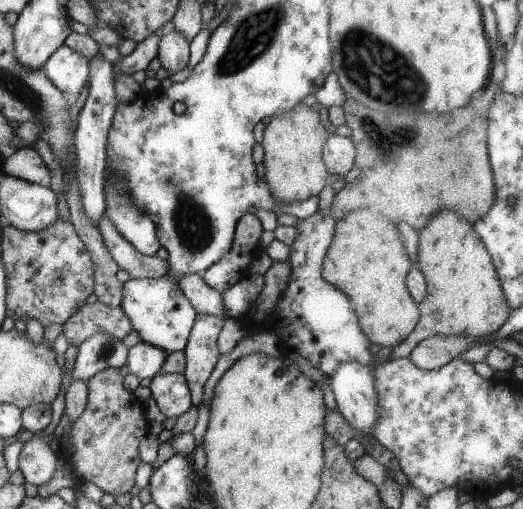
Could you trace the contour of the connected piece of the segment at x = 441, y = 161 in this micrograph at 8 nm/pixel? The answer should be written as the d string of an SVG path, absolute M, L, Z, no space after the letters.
M483 87L484 93L478 98L470 99L466 101L466 105L462 109L454 109L452 113L446 113L446 115L434 115L434 113L408 113L408 115L388 115L388 113L382 113L380 111L368 109L364 105L360 105L345 95L344 103L341 108L345 119L345 126L350 129L350 141L354 143L355 156L354 165L360 169L360 176L358 176L352 183L345 183L344 186L334 193L332 203L330 206L330 217L334 220L342 219L348 211L354 211L354 209L364 209L364 207L370 207L371 210L376 213L380 218L390 220L392 223L406 223L408 227L412 227L414 231L420 231L422 225L426 225L426 221L438 211L438 209L454 209L464 221L468 221L470 225L473 225L474 221L478 221L482 215L486 215L490 209L490 205L494 203L494 186L493 175L490 169L488 151L486 149L486 118L488 115L488 104L491 100L494 89L488 91L487 87Z

